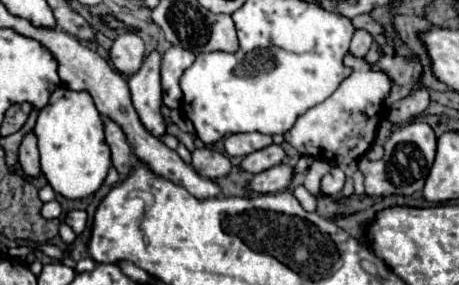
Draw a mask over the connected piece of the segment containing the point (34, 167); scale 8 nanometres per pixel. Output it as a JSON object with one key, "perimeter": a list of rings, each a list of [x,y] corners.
{"perimeter":[[[28,132],[20,144],[20,166],[26,176],[38,176],[40,174],[40,162],[38,162],[38,146],[34,132]]]}

